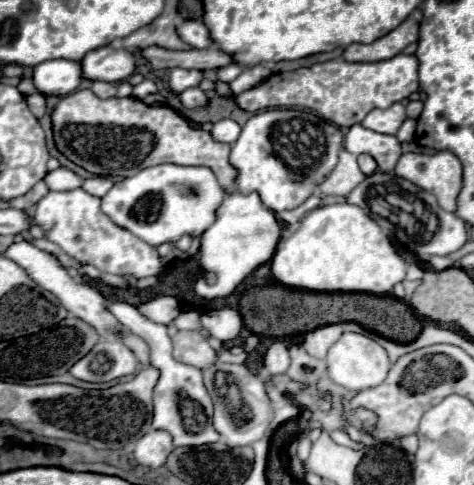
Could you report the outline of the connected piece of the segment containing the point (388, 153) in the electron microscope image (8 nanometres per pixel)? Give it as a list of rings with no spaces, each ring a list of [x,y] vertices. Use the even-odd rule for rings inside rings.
[[[355,124],[345,136],[345,148],[353,154],[371,154],[381,172],[393,172],[399,156],[401,142],[395,136],[385,136]]]

